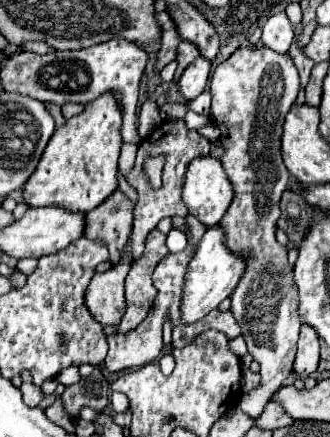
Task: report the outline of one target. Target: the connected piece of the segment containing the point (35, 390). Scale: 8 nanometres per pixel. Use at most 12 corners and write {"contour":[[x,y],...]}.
{"contour":[[22,384],[26,404],[40,404],[48,398],[36,384]]}

